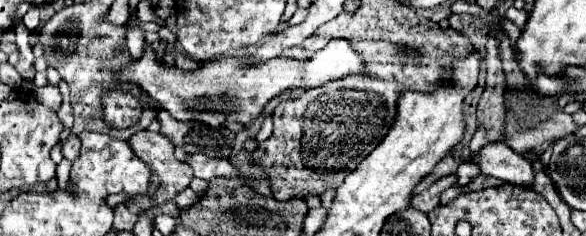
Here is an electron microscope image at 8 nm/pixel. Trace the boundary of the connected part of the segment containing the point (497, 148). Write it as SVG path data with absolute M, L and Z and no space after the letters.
M500 141L484 145L478 153L472 155L472 161L480 167L484 175L504 179L506 183L530 185L534 179L530 161Z

